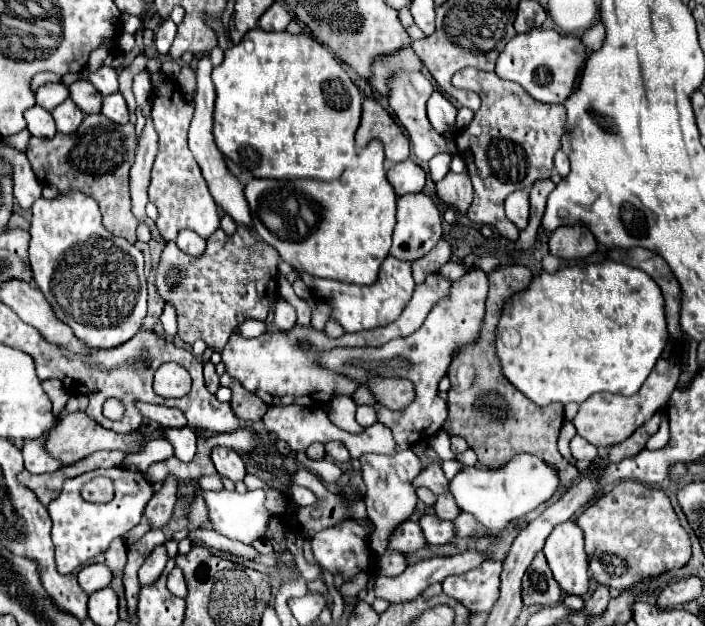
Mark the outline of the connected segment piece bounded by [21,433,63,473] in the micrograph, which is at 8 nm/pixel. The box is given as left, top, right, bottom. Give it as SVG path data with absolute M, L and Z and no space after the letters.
M47 433L45 437L39 437L39 441L23 441L21 453L25 459L25 469L31 473L53 473L55 469L61 469L63 463L49 457L47 449L45 449L45 441L47 441Z

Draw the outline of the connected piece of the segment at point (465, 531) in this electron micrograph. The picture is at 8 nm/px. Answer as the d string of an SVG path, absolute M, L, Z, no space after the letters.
M461 513L461 515L455 519L455 527L457 527L457 533L459 533L461 539L469 539L471 531L479 531L481 537L485 535L483 527L481 527L471 515L467 515L467 513Z

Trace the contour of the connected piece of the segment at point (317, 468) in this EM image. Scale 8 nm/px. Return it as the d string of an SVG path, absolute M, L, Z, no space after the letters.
M301 451L301 453L297 453L297 461L299 461L301 465L305 465L307 469L311 469L313 473L321 475L321 479L325 479L327 483L335 483L335 481L339 481L339 477L341 477L339 467L333 465L331 461L327 461L327 459L323 459L323 461L311 461L311 459L307 459L307 455Z

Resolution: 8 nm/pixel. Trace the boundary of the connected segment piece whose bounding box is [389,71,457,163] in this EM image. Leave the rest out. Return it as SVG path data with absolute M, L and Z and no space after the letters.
M401 71L401 73L397 73L391 79L389 87L391 87L389 105L391 105L393 113L395 113L395 117L401 121L401 125L407 129L409 139L413 143L413 151L415 151L415 155L417 155L419 161L425 161L427 163L437 153L449 153L449 155L457 153L457 145L453 141L445 139L443 135L439 135L433 129L433 125L429 125L429 119L427 119L427 113L425 113L425 103L427 103L427 99L433 93L433 85L431 85L431 81L423 73L419 73L419 71L415 71L415 73Z

